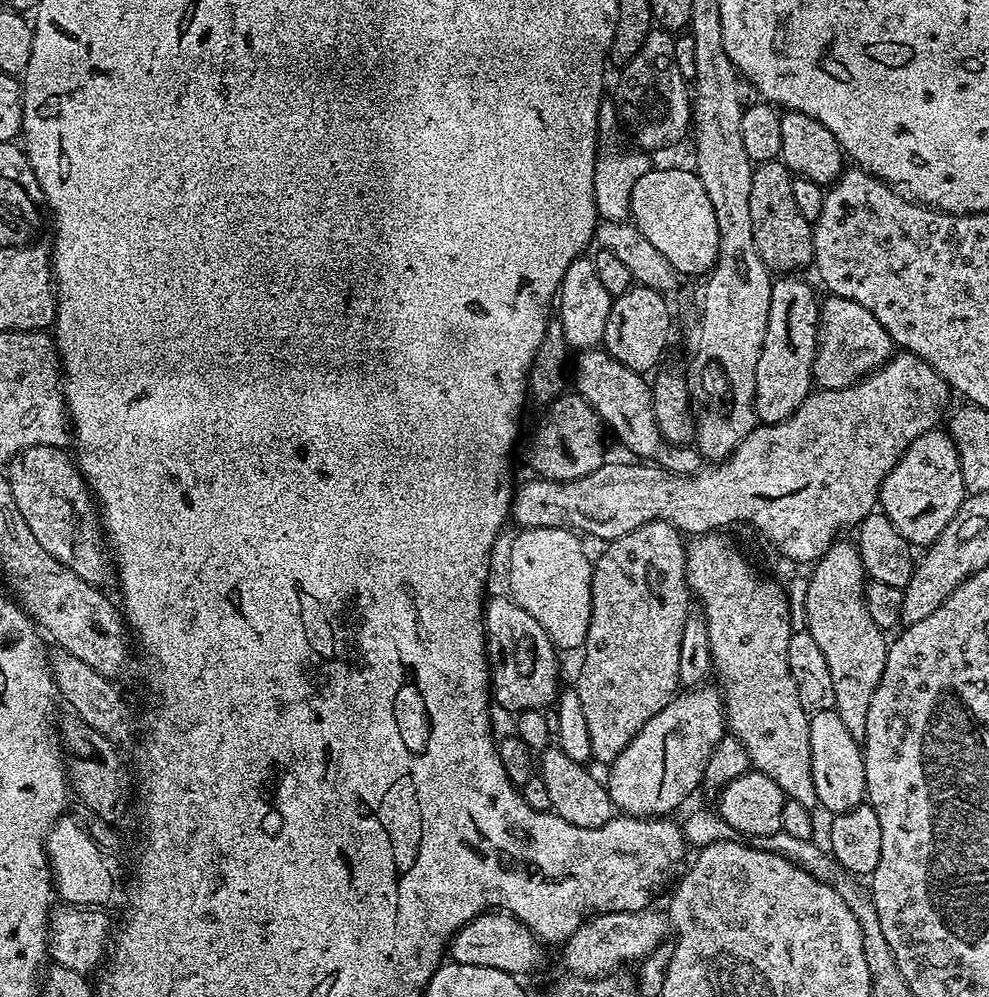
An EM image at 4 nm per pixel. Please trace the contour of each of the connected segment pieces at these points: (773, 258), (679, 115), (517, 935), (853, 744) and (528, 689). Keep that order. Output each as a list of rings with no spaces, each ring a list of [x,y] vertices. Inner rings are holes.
[[[777,158],[765,164],[755,165],[752,169],[752,185],[750,186],[750,222],[754,226],[754,246],[758,246],[758,254],[762,254],[762,262],[776,274],[796,274],[813,263],[814,238],[813,225],[798,210],[794,202],[792,189],[793,177]]]
[[[653,27],[642,42],[642,50],[634,54],[629,64],[623,65],[620,81],[616,84],[617,117],[628,127],[630,135],[636,139],[635,147],[649,154],[655,148],[668,148],[676,144],[684,135],[689,135],[692,124],[690,84],[682,78],[676,61],[676,36],[661,27]]]
[[[489,910],[484,915],[462,926],[453,936],[450,956],[457,964],[486,966],[524,978],[527,972],[536,972],[544,964],[545,945],[521,920],[500,910]]]
[[[835,710],[811,713],[808,729],[810,730],[810,766],[814,774],[814,790],[817,805],[825,808],[828,814],[848,812],[865,803],[868,787],[861,741],[855,740],[846,730],[842,718]]]
[[[509,595],[492,597],[485,603],[484,630],[490,663],[490,694],[493,701],[512,714],[549,707],[560,690],[558,650],[533,617]]]

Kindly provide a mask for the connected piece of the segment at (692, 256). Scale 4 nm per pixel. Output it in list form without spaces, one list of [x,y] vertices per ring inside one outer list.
[[[654,166],[642,174],[638,186],[634,186],[631,219],[638,231],[660,253],[666,254],[677,273],[703,277],[716,265],[720,249],[718,218],[714,218],[714,206],[710,206],[706,186],[702,186],[695,171]]]

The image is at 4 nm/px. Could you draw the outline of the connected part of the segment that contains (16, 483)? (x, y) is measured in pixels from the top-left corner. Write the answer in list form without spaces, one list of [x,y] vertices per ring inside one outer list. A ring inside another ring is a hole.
[[[34,446],[8,461],[6,475],[14,502],[18,510],[22,510],[26,526],[30,526],[34,538],[38,538],[42,550],[58,558],[62,566],[74,570],[82,582],[107,589],[107,584],[116,580],[116,569],[106,551],[98,505],[73,457],[62,448]]]

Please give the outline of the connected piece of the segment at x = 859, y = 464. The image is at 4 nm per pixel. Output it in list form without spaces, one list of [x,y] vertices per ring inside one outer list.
[[[900,350],[893,355],[891,360],[887,360],[881,368],[875,368],[867,376],[861,378],[857,384],[851,384],[849,388],[825,388],[813,391],[804,399],[802,406],[798,406],[798,410],[794,410],[794,414],[790,414],[790,418],[786,418],[777,424],[760,424],[753,428],[751,434],[727,458],[713,463],[711,466],[701,467],[700,471],[693,475],[679,476],[676,472],[667,472],[666,469],[653,466],[648,462],[632,462],[636,464],[605,462],[598,470],[594,470],[577,480],[562,481],[531,478],[532,480],[526,481],[521,488],[519,485],[515,489],[510,516],[513,521],[516,519],[520,523],[519,527],[521,529],[569,528],[585,537],[587,537],[586,535],[593,536],[594,539],[600,540],[599,542],[622,538],[630,530],[638,530],[638,526],[649,524],[651,520],[667,520],[668,523],[679,528],[681,533],[689,534],[688,532],[693,532],[691,535],[696,538],[723,529],[720,528],[723,524],[732,524],[735,520],[745,520],[746,523],[753,524],[786,559],[811,565],[823,556],[829,546],[836,543],[838,537],[843,533],[840,532],[843,528],[855,529],[860,521],[865,520],[877,507],[880,487],[886,478],[886,474],[890,474],[890,470],[894,470],[894,466],[900,461],[902,454],[919,436],[933,431],[939,425],[936,423],[939,422],[940,415],[942,415],[941,420],[945,415],[944,403],[947,402],[948,396],[950,397],[950,389],[947,382],[926,361],[912,352]]]

